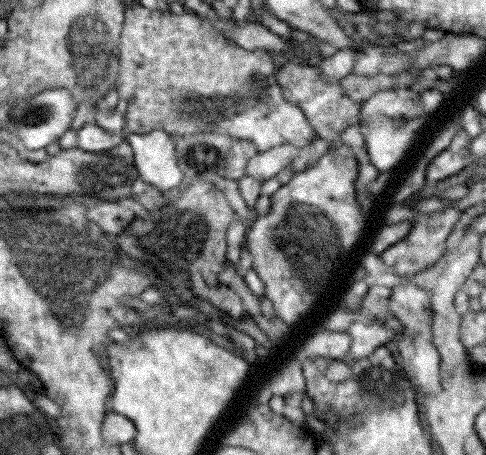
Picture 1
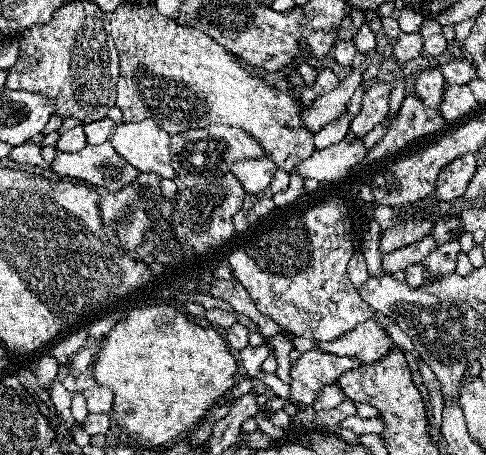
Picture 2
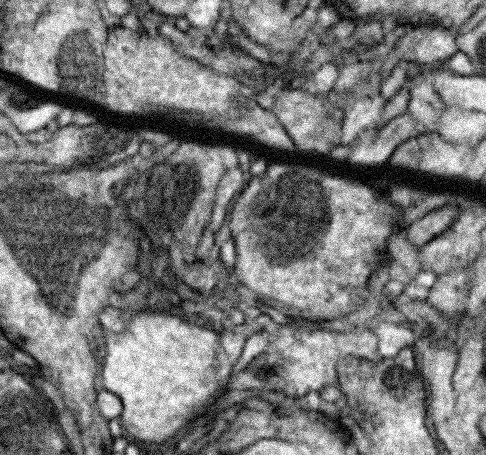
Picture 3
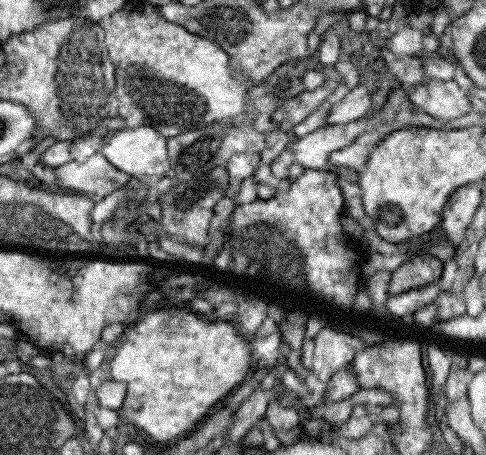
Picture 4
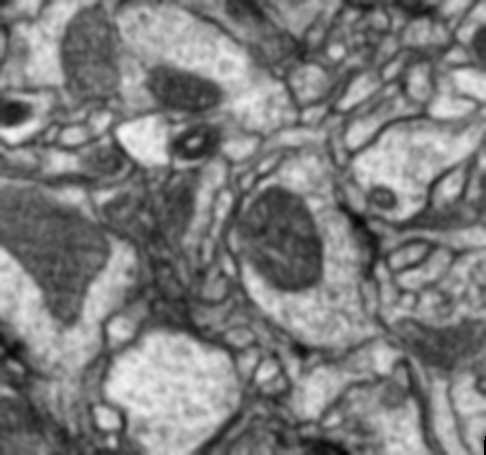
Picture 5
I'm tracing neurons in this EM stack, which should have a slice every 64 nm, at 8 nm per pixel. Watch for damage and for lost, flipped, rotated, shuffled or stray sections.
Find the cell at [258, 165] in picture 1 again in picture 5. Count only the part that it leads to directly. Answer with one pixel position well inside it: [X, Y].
[298, 137]

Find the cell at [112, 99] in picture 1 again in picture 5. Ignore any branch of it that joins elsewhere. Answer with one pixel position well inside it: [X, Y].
[79, 116]

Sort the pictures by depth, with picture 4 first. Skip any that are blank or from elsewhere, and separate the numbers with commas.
4, 2, 5, 3, 1

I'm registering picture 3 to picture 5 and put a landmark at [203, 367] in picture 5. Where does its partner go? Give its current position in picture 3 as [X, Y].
[191, 350]

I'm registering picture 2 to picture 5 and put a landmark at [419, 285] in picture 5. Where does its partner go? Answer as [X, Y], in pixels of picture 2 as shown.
[409, 264]

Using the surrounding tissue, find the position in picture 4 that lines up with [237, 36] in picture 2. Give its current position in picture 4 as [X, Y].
[238, 43]

